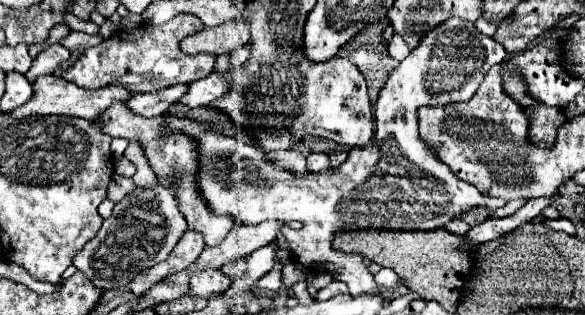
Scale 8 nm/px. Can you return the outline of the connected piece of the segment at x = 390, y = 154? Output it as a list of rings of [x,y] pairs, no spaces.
[[[451,17],[445,23],[439,23],[435,29],[425,33],[419,45],[399,63],[397,69],[389,75],[385,87],[379,93],[375,113],[373,113],[373,139],[367,147],[353,147],[349,151],[347,161],[325,173],[311,173],[307,177],[293,177],[287,169],[271,165],[265,155],[253,147],[245,145],[235,137],[207,133],[199,137],[201,149],[201,169],[199,169],[199,189],[211,207],[213,213],[229,213],[235,221],[243,225],[257,225],[265,219],[301,221],[301,229],[293,231],[285,227],[285,239],[291,251],[291,257],[301,263],[305,269],[315,269],[319,265],[333,267],[333,279],[343,281],[349,287],[351,295],[373,293],[377,289],[373,275],[369,273],[363,257],[359,253],[343,253],[333,249],[333,239],[345,231],[367,231],[367,229],[387,229],[387,231],[435,231],[445,227],[449,221],[461,217],[471,209],[497,209],[501,207],[499,199],[485,197],[471,183],[459,181],[433,153],[425,149],[425,145],[417,137],[417,107],[421,105],[447,105],[455,101],[467,101],[481,85],[483,77],[495,63],[503,63],[507,53],[503,45],[495,39],[479,33],[473,23],[461,21],[459,17]]]

